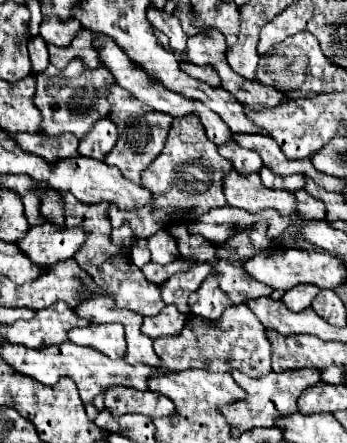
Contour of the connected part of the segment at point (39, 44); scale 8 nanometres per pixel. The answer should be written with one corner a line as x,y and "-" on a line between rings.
41,36
31,38
31,42
29,42
29,56
31,56
31,70
33,70
33,74
45,72
45,68
49,66
49,54
47,54
47,46
45,46

